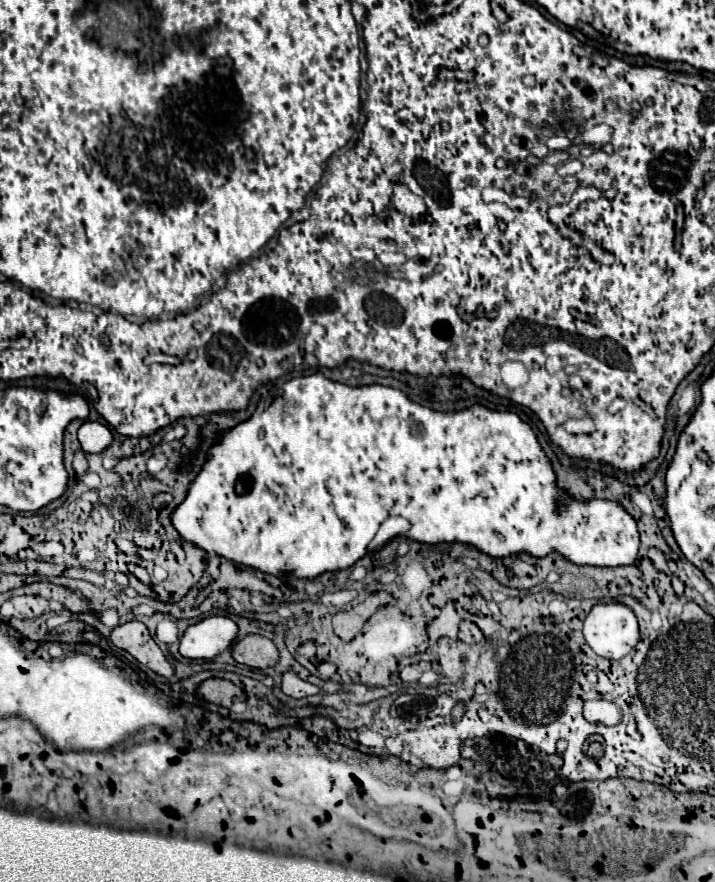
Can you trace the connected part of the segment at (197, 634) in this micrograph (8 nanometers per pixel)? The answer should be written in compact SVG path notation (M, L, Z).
M208 616L188 626L180 640L180 654L192 660L210 660L232 646L238 626L228 616Z

